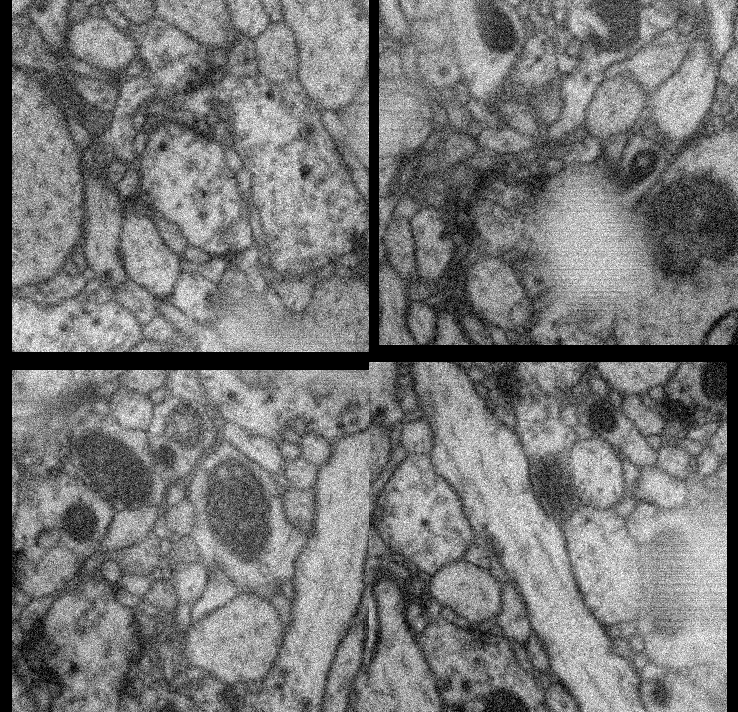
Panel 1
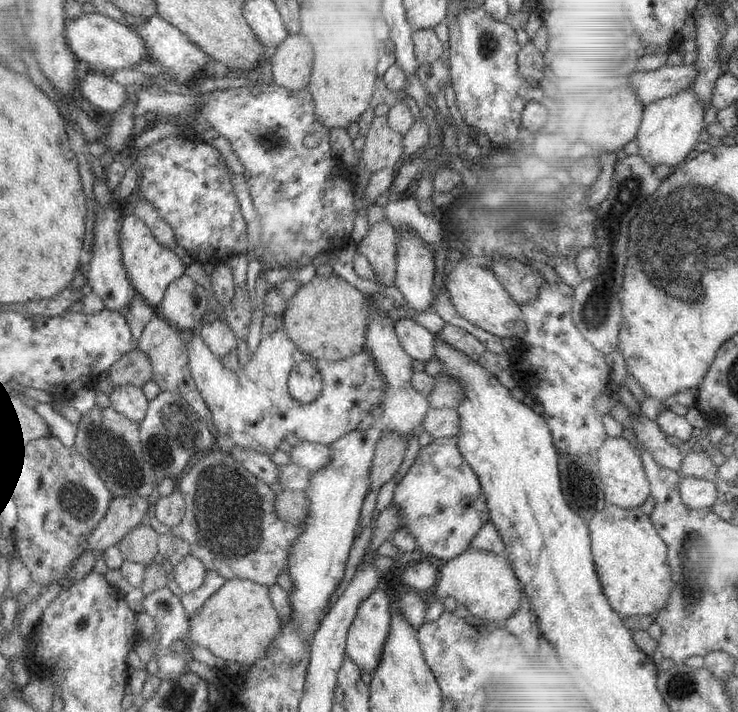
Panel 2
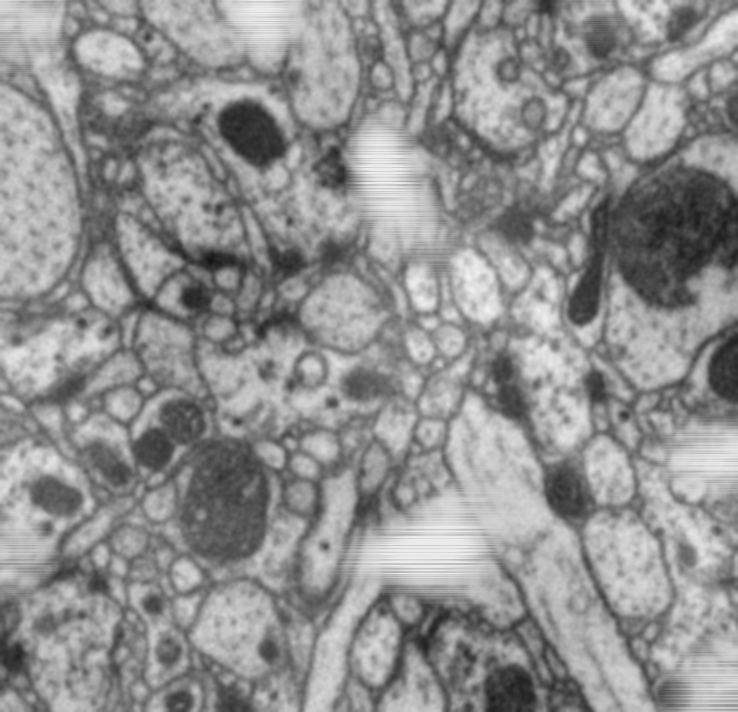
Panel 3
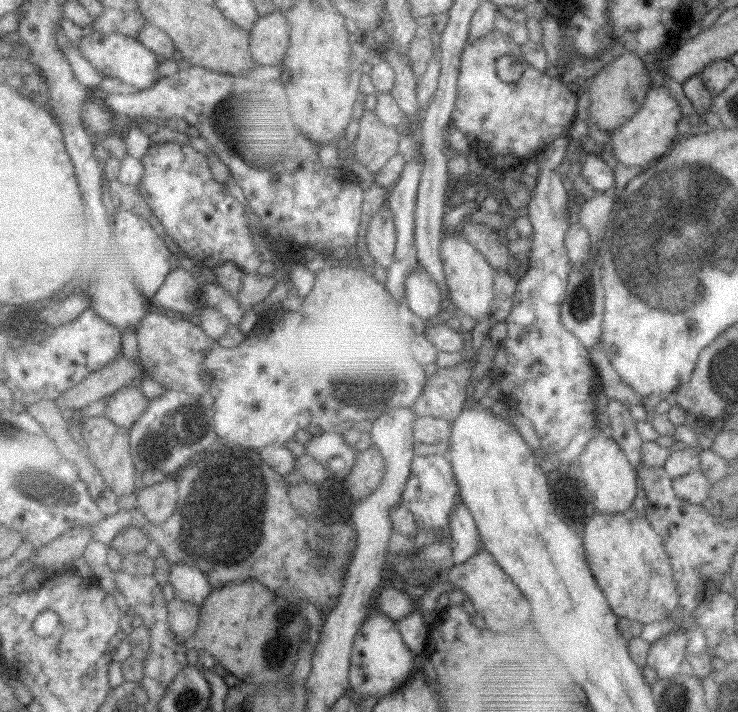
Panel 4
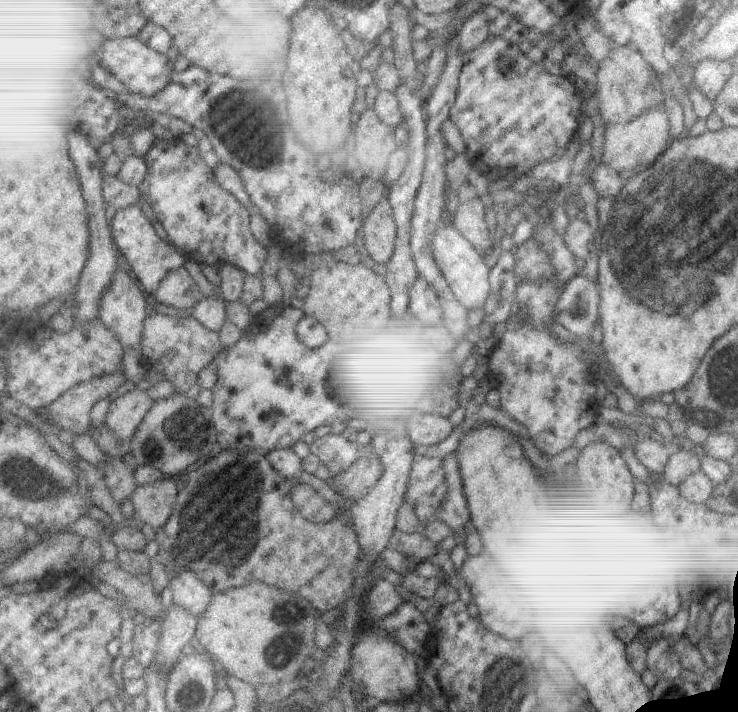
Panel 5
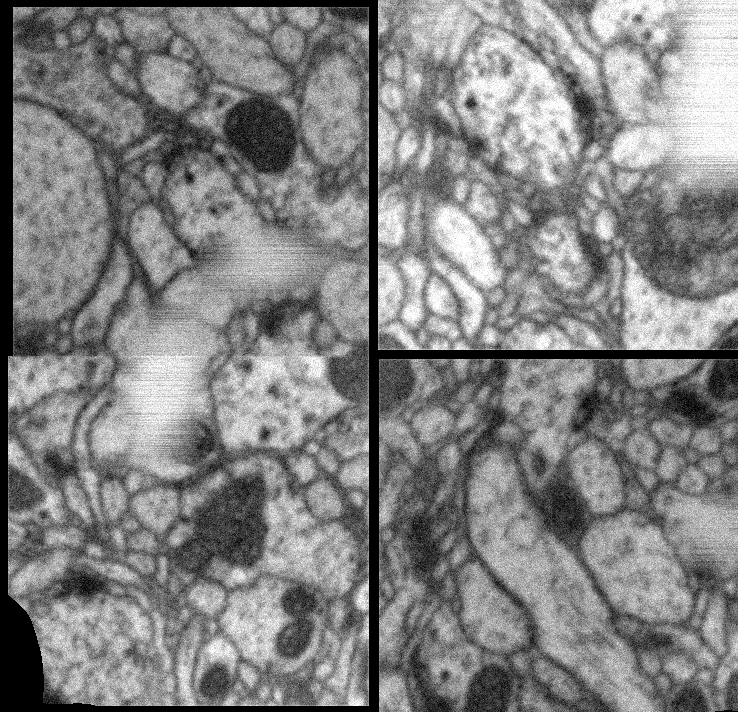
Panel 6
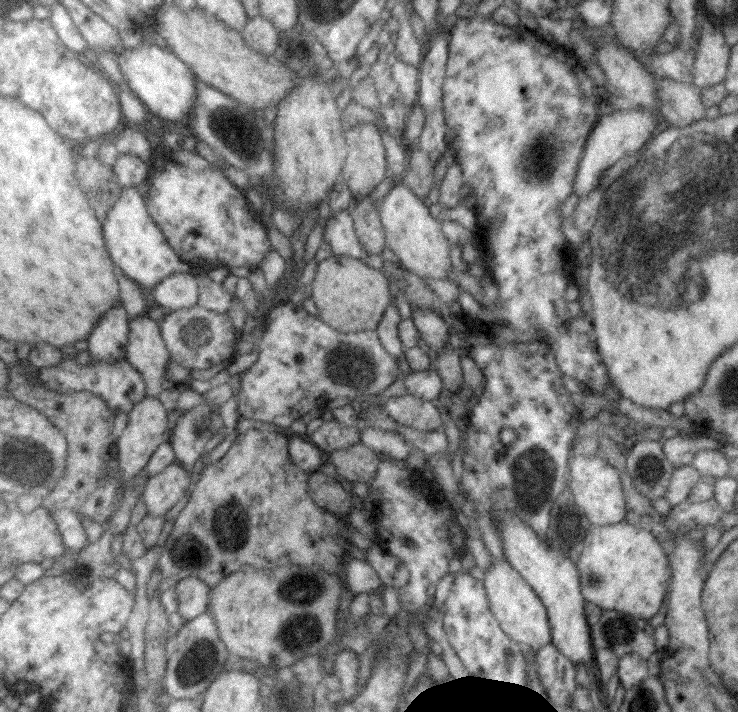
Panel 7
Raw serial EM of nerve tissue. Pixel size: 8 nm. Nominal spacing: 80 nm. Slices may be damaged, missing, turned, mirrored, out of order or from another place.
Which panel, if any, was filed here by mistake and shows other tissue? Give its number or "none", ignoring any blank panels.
none

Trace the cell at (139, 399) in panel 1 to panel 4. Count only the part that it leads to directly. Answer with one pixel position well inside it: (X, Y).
(122, 407)

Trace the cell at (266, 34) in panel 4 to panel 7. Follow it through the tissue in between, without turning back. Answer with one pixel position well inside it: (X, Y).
(261, 37)

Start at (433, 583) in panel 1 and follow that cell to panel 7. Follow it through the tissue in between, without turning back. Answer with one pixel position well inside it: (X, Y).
(521, 614)

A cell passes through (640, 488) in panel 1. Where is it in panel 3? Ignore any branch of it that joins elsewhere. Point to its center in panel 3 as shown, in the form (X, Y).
(690, 488)

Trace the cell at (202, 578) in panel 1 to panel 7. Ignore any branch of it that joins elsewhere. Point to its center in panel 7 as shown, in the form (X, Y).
(192, 596)

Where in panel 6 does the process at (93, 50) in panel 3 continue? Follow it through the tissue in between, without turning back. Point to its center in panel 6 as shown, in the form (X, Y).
(174, 86)

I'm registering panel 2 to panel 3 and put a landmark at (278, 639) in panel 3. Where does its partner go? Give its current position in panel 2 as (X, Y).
(279, 629)

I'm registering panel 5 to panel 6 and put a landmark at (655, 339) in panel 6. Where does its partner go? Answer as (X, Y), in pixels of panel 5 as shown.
(642, 356)

